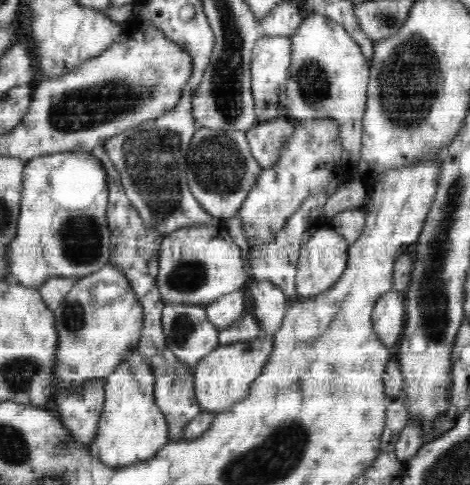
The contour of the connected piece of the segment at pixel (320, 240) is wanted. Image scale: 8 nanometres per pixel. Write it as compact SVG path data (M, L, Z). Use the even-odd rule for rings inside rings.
M328 224L321 225L317 232L302 245L297 275L296 275L296 296L302 299L314 298L329 289L342 276L347 265L348 244L344 238L337 234Z

